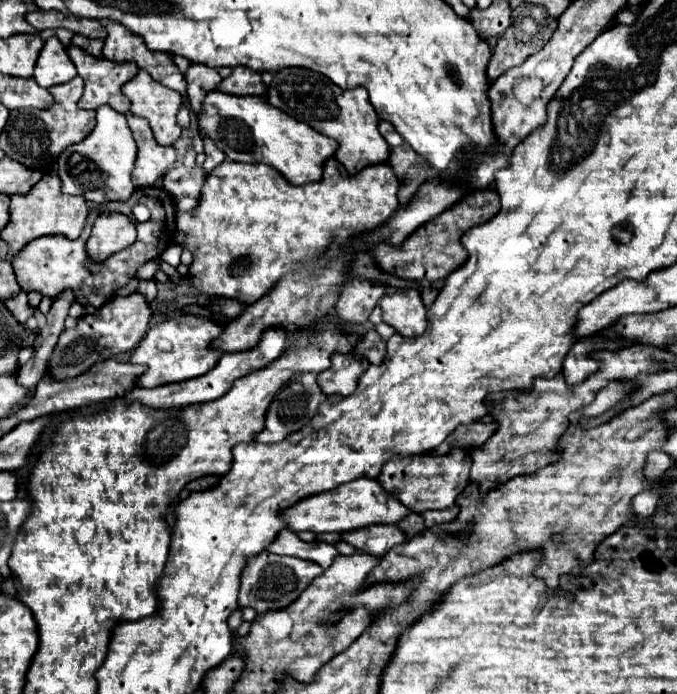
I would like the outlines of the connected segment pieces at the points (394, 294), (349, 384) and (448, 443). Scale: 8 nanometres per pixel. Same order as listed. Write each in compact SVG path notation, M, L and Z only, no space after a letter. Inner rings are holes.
M389 289L381 299L383 321L403 337L419 337L427 327L427 309L417 289Z
M335 353L331 367L317 375L319 387L325 395L349 396L357 389L359 377L369 365L366 359L355 359L353 353Z
M479 421L473 425L459 425L435 451L433 455L439 453L449 453L451 447L467 447L467 445L483 445L491 433L495 433L495 423L493 421Z

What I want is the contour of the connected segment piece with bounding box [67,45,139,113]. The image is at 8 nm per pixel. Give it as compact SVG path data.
M77 45L67 49L71 61L77 67L79 77L85 81L85 93L79 99L81 109L97 109L101 105L111 105L115 111L127 113L129 101L123 97L121 87L125 81L133 79L139 71L137 65L119 65L103 57L93 57Z

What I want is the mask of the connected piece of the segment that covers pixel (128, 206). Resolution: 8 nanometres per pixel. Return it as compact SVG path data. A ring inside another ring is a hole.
M149 187L149 189L137 189L127 203L109 203L107 205L109 209L121 211L125 215L131 215L133 205L145 203L149 207L149 211L151 211L151 219L147 223L135 223L137 225L137 241L131 247L115 253L105 263L87 261L85 235L79 237L79 239L75 239L75 241L71 241L67 237L61 237L61 235L59 237L39 237L39 239L31 241L31 245L25 245L23 247L23 253L19 253L19 257L13 257L13 261L11 261L21 289L25 293L39 291L43 297L55 297L55 295L63 293L65 289L71 289L75 293L75 301L77 303L93 305L93 307L99 309L101 305L105 305L107 297L115 289L123 287L135 275L137 267L141 267L143 263L159 257L165 251L167 241L157 243L157 239L163 237L163 235L167 235L167 231L169 231L167 225L173 223L173 217L167 217L163 201L171 201L169 193L165 189Z

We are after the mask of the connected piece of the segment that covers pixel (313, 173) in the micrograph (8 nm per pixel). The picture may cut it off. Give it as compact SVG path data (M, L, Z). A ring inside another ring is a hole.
M209 91L199 113L199 129L215 141L227 159L239 163L265 163L277 169L291 185L319 181L323 177L325 161L335 155L335 149L339 149L335 139L323 137L309 125L287 117L287 113L275 109L263 97L235 97Z

